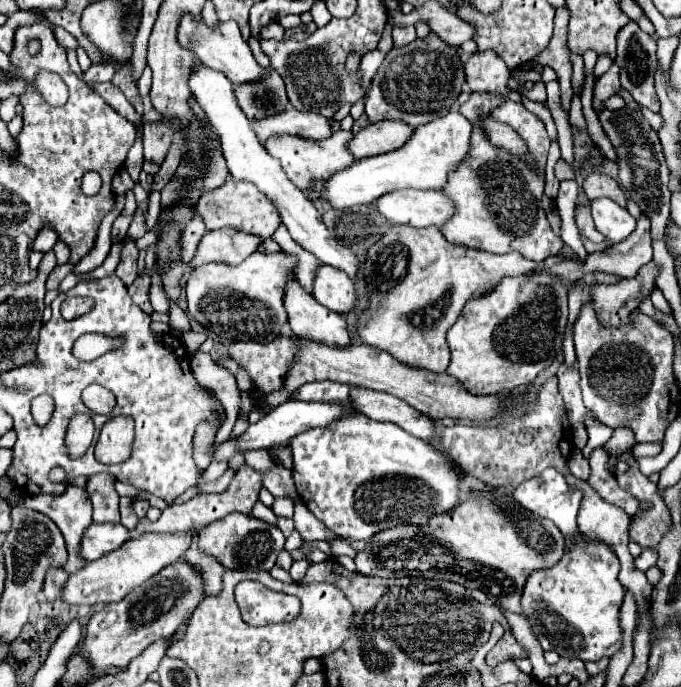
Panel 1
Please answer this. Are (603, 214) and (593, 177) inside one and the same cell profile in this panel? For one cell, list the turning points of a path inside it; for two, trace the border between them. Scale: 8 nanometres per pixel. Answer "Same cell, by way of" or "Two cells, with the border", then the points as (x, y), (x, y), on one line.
Two cells, with the border (591, 201), (599, 197), (606, 197), (611, 198), (620, 206), (626, 207)

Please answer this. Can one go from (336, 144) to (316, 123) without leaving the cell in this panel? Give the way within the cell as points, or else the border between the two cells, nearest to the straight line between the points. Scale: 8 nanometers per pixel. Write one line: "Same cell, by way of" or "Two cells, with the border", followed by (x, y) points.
Two cells, with the border (263, 143), (272, 136), (282, 134), (291, 134), (314, 140), (321, 140), (333, 134)

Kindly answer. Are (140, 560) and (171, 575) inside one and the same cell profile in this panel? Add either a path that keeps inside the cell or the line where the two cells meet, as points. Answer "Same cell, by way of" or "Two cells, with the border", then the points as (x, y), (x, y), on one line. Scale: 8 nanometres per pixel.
Two cells, with the border (100, 607), (112, 602), (119, 602), (134, 588), (147, 582), (154, 574), (158, 574), (160, 570), (172, 565), (176, 560), (183, 559)

